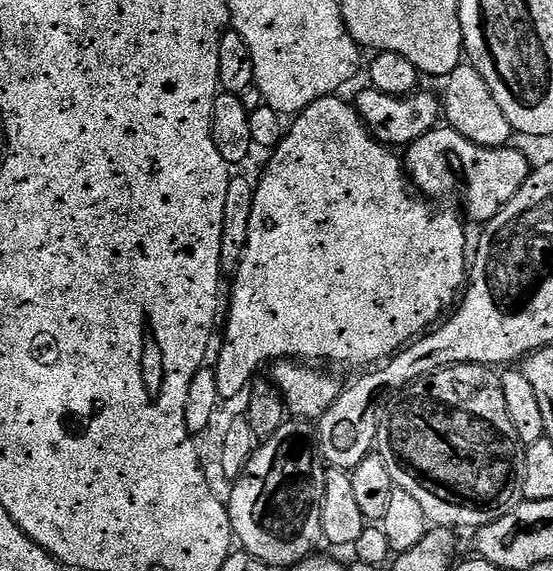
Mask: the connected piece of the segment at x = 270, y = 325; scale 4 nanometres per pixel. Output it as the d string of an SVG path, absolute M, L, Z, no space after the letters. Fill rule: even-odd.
M330 96L310 104L295 115L291 122L292 127L287 127L280 145L274 150L276 158L269 160L268 167L260 174L260 182L258 178L255 183L256 191L254 204L250 208L250 228L246 244L240 253L240 263L234 271L236 279L232 282L232 295L229 298L227 295L226 298L228 323L224 326L224 343L221 344L220 355L214 363L221 398L235 396L242 389L248 388L257 377L255 374L259 372L263 362L288 359L303 360L308 364L320 364L318 362L324 361L337 362L340 366L375 367L391 358L393 354L400 353L405 346L421 337L429 327L439 323L440 313L457 301L458 295L466 286L463 224L452 214L435 214L423 197L413 193L401 155L395 149L386 147L376 140L360 119L360 113L351 101L343 102L340 96Z

